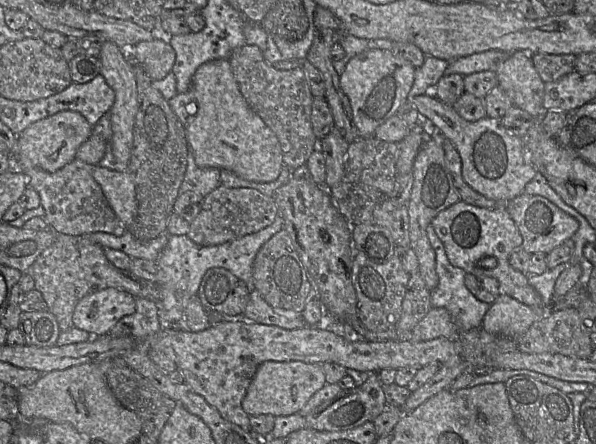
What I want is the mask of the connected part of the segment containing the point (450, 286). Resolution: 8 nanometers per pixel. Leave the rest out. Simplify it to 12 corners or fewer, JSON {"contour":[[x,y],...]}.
{"contour":[[431,225],[438,285],[432,307],[445,308],[459,333],[481,327],[490,304],[465,286]]}

